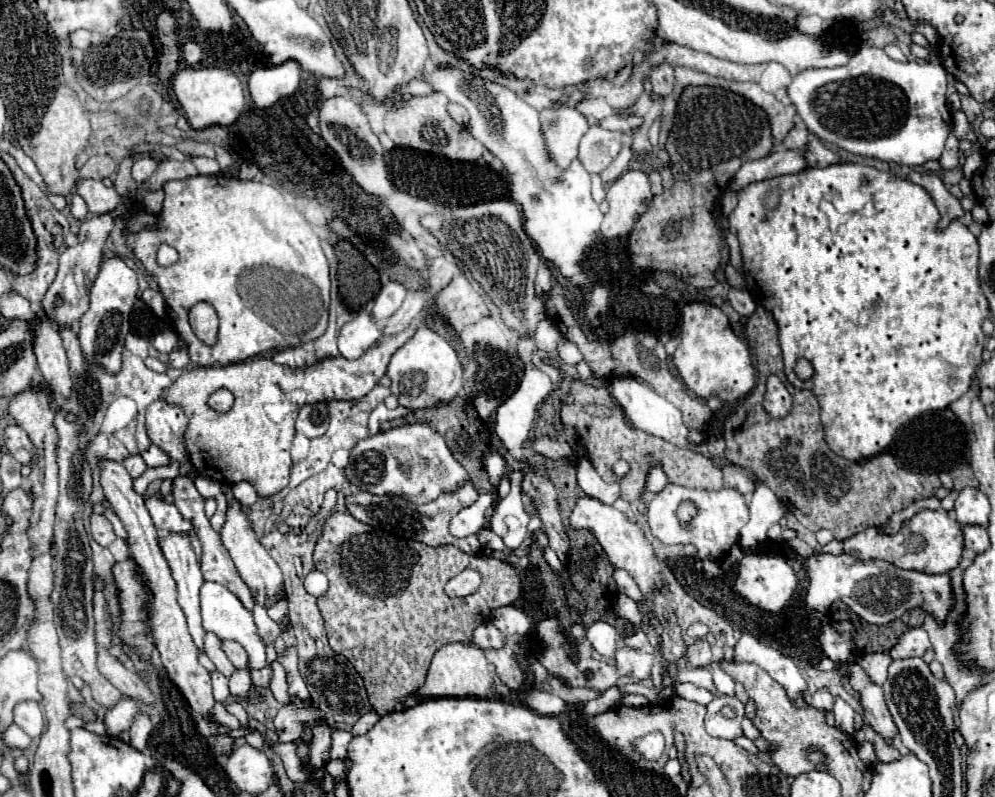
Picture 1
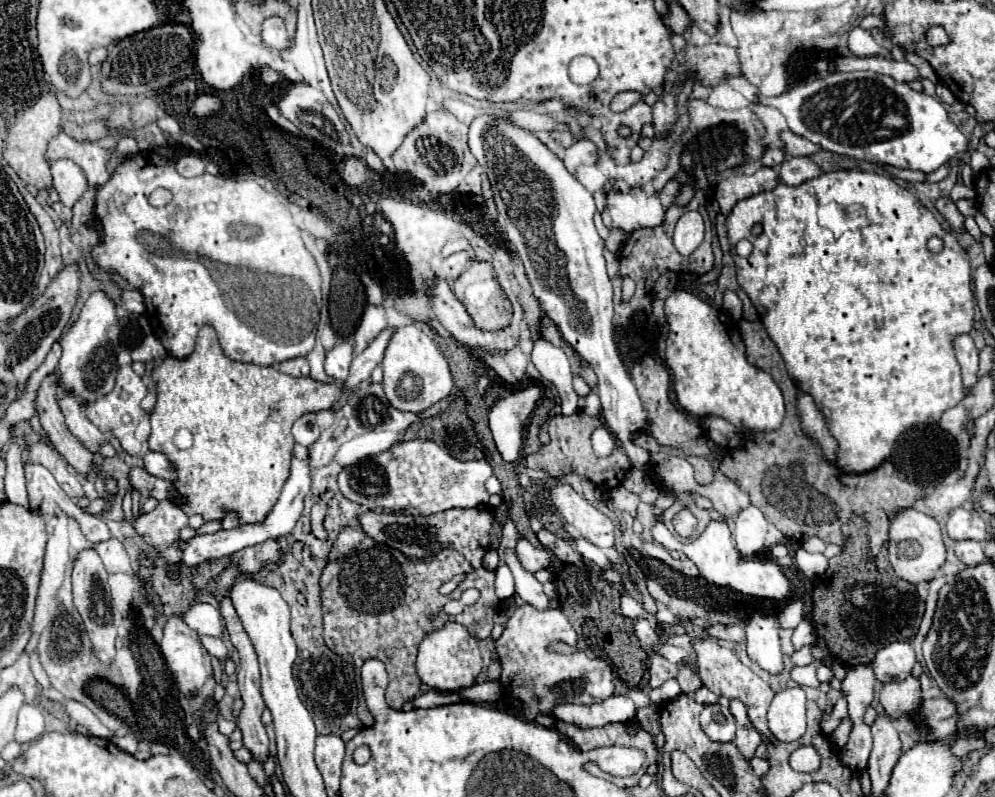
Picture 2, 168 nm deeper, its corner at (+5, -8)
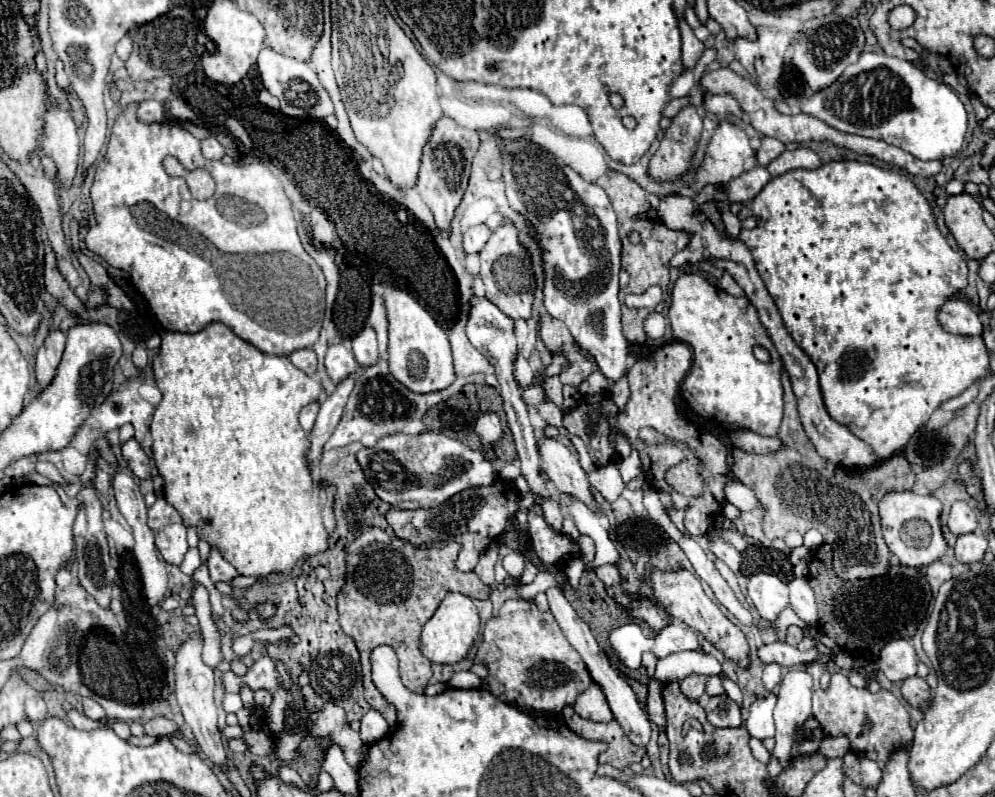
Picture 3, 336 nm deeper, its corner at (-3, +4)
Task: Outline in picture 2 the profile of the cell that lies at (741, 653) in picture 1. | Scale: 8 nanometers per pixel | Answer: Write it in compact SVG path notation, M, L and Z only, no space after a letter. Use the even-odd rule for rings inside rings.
M754 612L746 622L746 638L748 638L748 656L760 664L762 670L770 674L778 674L784 668L784 654L780 650L780 622L774 614Z

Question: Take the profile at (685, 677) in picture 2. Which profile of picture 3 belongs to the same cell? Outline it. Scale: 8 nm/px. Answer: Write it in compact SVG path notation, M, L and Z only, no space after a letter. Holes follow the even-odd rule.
M690 674L684 680L680 680L680 690L690 698L690 700L702 700L704 696L704 686L708 682L708 676L702 674Z

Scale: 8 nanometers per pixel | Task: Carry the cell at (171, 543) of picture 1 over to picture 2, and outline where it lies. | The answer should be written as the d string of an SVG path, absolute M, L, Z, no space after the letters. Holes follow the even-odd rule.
M182 616L170 618L170 622L166 624L166 630L164 630L164 638L160 642L160 648L162 648L164 660L170 668L170 672L174 674L174 680L176 680L180 694L184 698L196 696L200 692L200 688L204 686L204 682L212 676L212 664L210 664L210 654L206 652L206 648L198 640L198 634L184 624Z

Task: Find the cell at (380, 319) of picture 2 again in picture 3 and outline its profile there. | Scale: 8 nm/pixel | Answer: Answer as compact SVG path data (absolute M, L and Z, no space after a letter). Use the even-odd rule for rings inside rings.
M366 326L354 340L352 350L360 366L372 366L378 360L378 344L376 344L376 330Z

